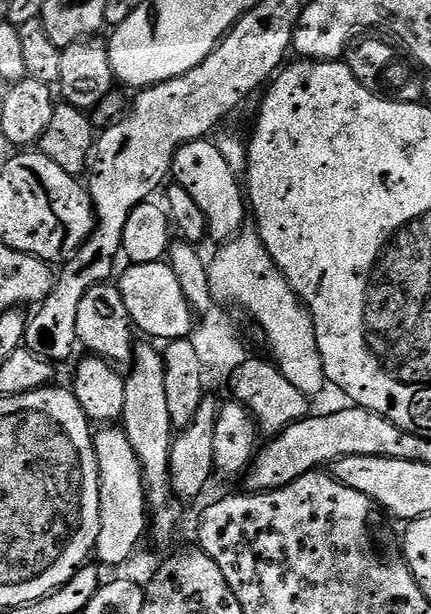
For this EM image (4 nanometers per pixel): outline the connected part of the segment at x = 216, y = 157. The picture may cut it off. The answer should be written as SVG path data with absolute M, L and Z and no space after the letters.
M210 140L184 144L174 153L172 178L177 185L184 188L184 192L188 192L188 196L192 196L192 200L196 200L196 204L204 212L208 220L208 238L211 243L214 241L225 244L243 233L242 221L248 218L244 186L241 181L238 183L239 175L228 164L228 160L220 156L217 144Z

